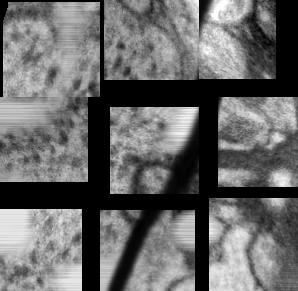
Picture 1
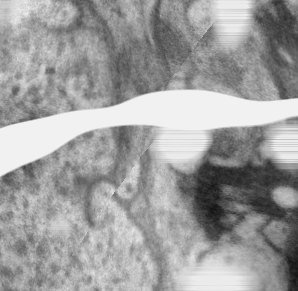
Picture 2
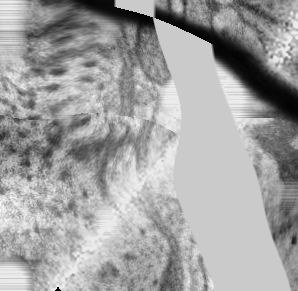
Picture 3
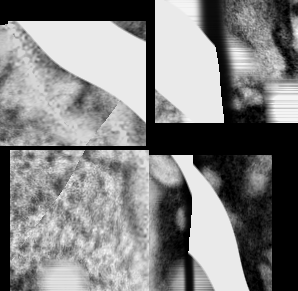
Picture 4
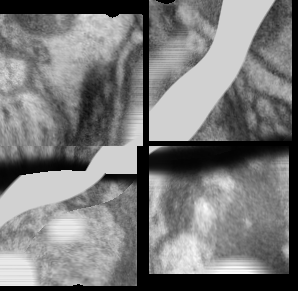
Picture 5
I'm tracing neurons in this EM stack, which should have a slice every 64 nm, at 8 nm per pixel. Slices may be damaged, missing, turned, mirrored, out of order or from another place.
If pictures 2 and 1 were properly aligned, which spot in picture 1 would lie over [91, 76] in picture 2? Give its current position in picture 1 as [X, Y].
[155, 60]

